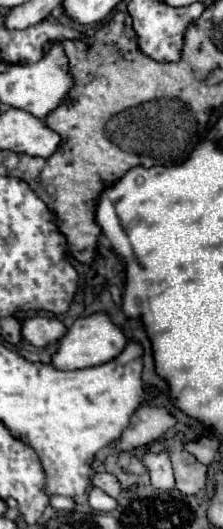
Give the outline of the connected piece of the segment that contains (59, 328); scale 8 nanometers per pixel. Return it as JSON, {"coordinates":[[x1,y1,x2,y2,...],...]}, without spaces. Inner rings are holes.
{"coordinates":[[34,316,22,322,22,338,32,346,48,346,58,342,66,332,66,326,56,318]]}

